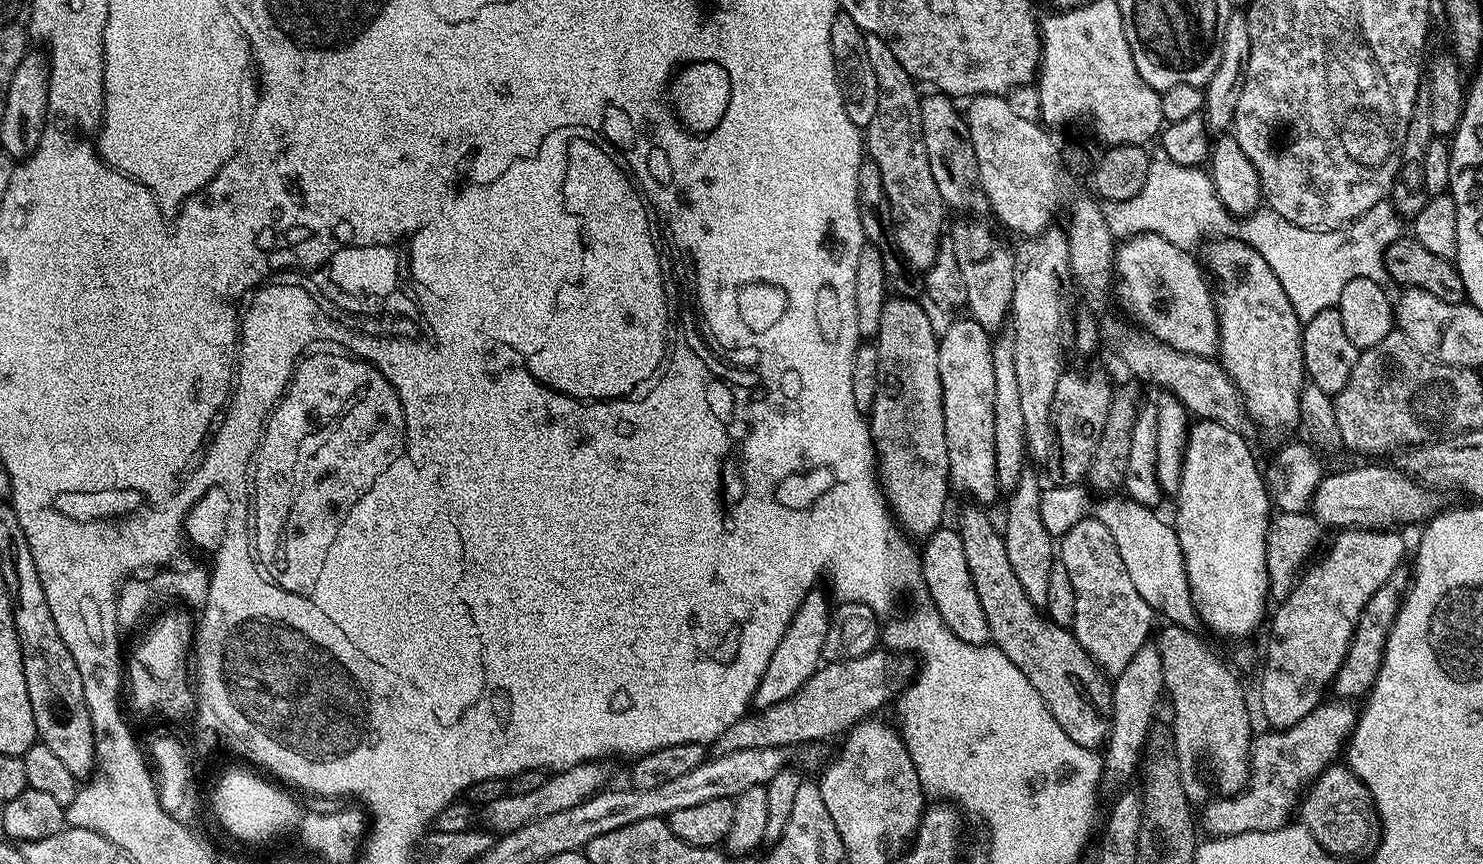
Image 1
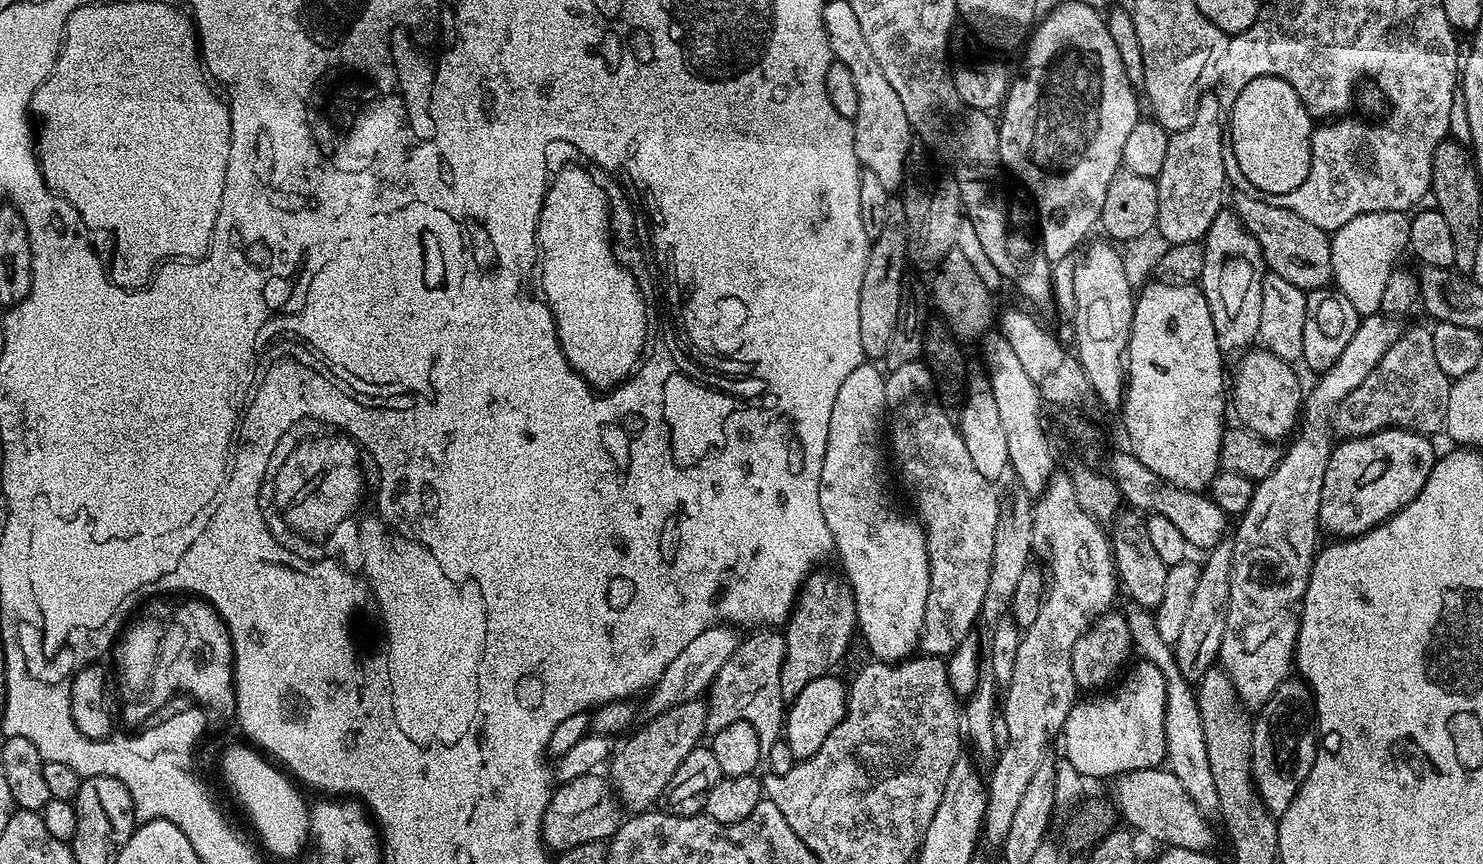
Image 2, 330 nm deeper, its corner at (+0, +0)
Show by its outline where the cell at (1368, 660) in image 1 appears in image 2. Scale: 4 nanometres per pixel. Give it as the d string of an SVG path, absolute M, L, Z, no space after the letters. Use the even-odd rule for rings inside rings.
M1300 678L1283 680L1252 721L1252 777L1256 793L1271 816L1283 817L1290 802L1294 802L1314 766L1317 747L1312 689Z

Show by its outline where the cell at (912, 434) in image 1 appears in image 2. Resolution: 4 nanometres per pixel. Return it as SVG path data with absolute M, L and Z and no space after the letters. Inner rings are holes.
M865 362L858 366L842 382L838 390L838 398L834 398L834 410L830 410L830 434L826 434L826 458L822 458L822 478L818 486L818 506L822 506L822 518L826 518L826 527L832 535L832 547L835 555L840 555L839 567L846 577L848 585L852 587L852 593L856 599L856 623L859 635L864 635L868 648L873 652L875 659L880 662L899 662L907 660L919 649L922 626L926 618L926 594L930 590L930 566L928 565L928 538L924 535L924 525L919 519L908 516L899 516L896 512L884 508L888 500L888 476L884 473L884 452L886 456L886 444L880 441L880 424L882 428L882 417L886 412L886 390L884 389L885 373L876 369L877 365Z

